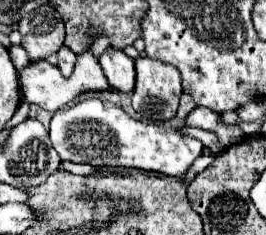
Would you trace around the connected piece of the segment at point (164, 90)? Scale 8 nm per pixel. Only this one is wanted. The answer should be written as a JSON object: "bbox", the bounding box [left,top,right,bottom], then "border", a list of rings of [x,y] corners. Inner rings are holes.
{"bbox":[132,60,182,122],"border":[[[136,60],[136,86],[132,92],[132,108],[150,122],[166,122],[176,116],[182,94],[180,72],[176,68],[152,60]]]}

